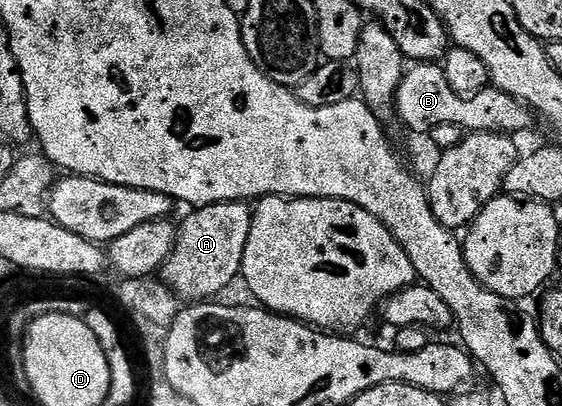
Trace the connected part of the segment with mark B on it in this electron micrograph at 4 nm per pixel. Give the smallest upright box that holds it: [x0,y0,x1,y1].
[394,64,534,136]

